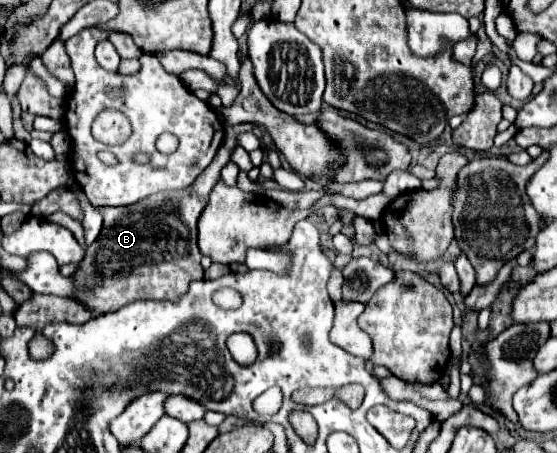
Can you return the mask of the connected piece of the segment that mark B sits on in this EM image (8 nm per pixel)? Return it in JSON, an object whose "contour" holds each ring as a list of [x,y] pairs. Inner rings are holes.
{"contour":[[[239,123],[239,125],[233,125],[233,127],[227,127],[225,129],[225,139],[223,139],[223,143],[221,143],[221,147],[217,149],[217,153],[215,153],[215,157],[213,157],[213,161],[211,161],[211,165],[197,177],[197,181],[191,185],[191,187],[187,187],[187,189],[183,189],[183,191],[169,191],[169,193],[157,193],[157,195],[151,195],[151,199],[143,199],[143,203],[135,203],[135,205],[131,205],[131,207],[99,207],[99,211],[101,211],[101,215],[105,217],[105,221],[103,221],[103,231],[101,231],[101,235],[99,235],[99,239],[95,239],[95,243],[91,243],[89,247],[87,247],[87,253],[85,253],[85,259],[81,261],[81,267],[79,267],[79,271],[73,275],[75,277],[75,281],[79,283],[79,295],[77,295],[77,299],[79,301],[83,301],[87,307],[91,307],[93,311],[99,311],[99,313],[107,313],[107,311],[117,311],[119,307],[123,307],[123,305],[127,305],[127,303],[131,303],[131,301],[137,301],[137,299],[157,299],[157,301],[175,301],[175,299],[179,299],[179,295],[183,295],[183,293],[187,293],[187,287],[189,287],[189,283],[191,281],[195,281],[195,279],[203,279],[203,267],[201,267],[201,253],[199,253],[199,247],[197,247],[197,219],[199,219],[199,215],[201,215],[201,211],[203,211],[203,207],[207,205],[207,195],[211,193],[211,189],[215,187],[215,183],[219,181],[219,171],[227,165],[227,161],[231,159],[231,153],[233,153],[233,149],[239,145],[239,133],[247,133],[247,131],[253,131],[257,125],[255,123]]]}

